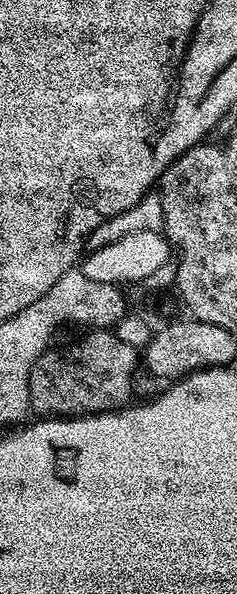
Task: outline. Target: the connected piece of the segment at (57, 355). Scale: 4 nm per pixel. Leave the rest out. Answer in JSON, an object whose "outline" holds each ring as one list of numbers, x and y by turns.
{"outline":[[93,329,88,333,82,334,82,337,78,343,73,343,70,347,61,347,56,349,50,349,46,351,43,357,39,357,39,361,35,365,35,369,31,375,31,381,29,382,29,401,32,410,41,417,72,417,74,415,97,415,101,411,115,411,118,410,130,402,129,394,133,391,133,374,137,371,137,359,139,363,139,351,133,348,131,345,127,345,126,342,121,341,119,337,112,330,109,329]]}

